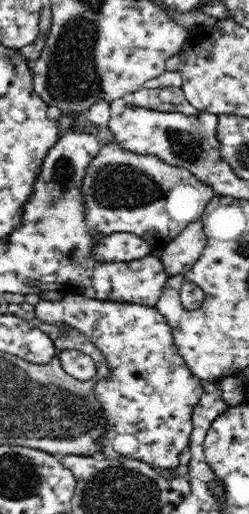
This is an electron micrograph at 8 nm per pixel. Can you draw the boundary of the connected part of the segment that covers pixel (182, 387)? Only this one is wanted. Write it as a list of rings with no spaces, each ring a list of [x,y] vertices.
[[[68,294],[67,296],[63,296],[63,298],[57,302],[52,300],[44,303],[40,300],[40,302],[35,305],[35,314],[40,321],[53,324],[60,321],[60,323],[70,325],[74,330],[80,330],[80,333],[88,336],[90,340],[92,340],[92,343],[94,343],[94,345],[96,345],[96,347],[104,354],[106,362],[108,362],[109,378],[100,379],[100,381],[94,385],[94,394],[96,394],[96,399],[102,403],[102,413],[103,415],[106,415],[106,423],[108,423],[108,433],[106,433],[106,437],[104,437],[104,441],[102,441],[102,445],[104,445],[104,455],[108,458],[124,457],[137,459],[141,462],[155,465],[156,467],[175,468],[179,464],[180,452],[188,447],[190,443],[193,430],[193,423],[191,420],[193,407],[196,407],[196,404],[200,401],[200,397],[204,395],[204,387],[202,387],[202,380],[190,371],[188,364],[186,364],[184,358],[181,357],[180,352],[174,343],[172,327],[168,325],[168,322],[166,322],[158,309],[156,309],[156,306],[145,306],[138,303],[128,302],[105,302],[99,299]]]

